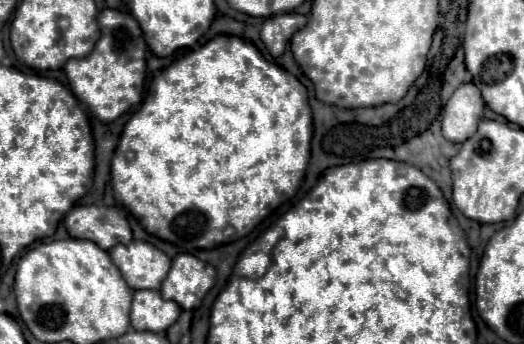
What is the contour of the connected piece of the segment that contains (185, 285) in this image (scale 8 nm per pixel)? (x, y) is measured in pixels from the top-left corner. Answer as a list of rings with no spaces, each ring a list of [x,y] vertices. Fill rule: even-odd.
[[[178,254],[172,260],[172,268],[162,282],[160,292],[166,300],[174,300],[184,310],[192,310],[202,304],[202,298],[214,286],[214,280],[216,270],[210,264],[192,254]]]

